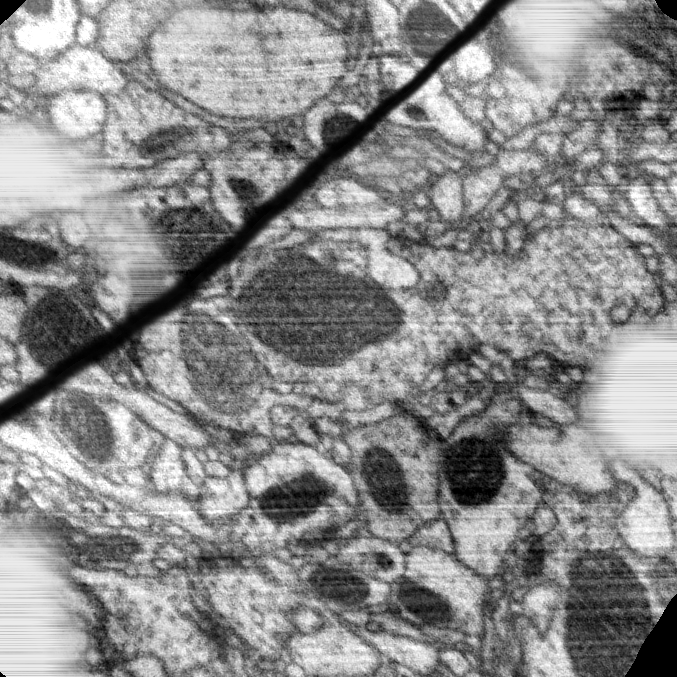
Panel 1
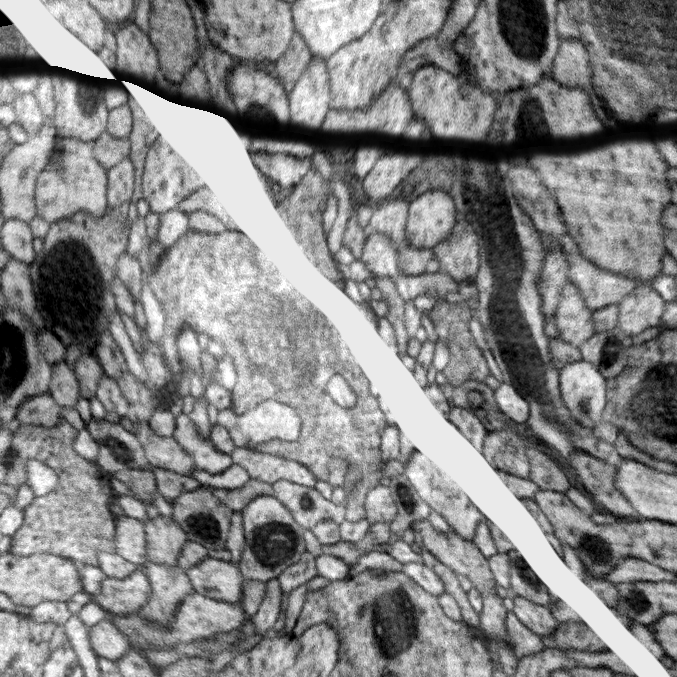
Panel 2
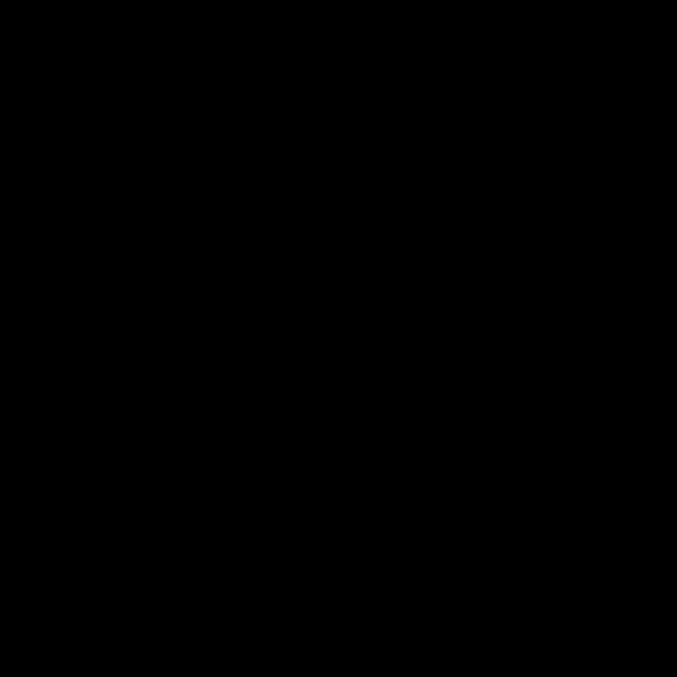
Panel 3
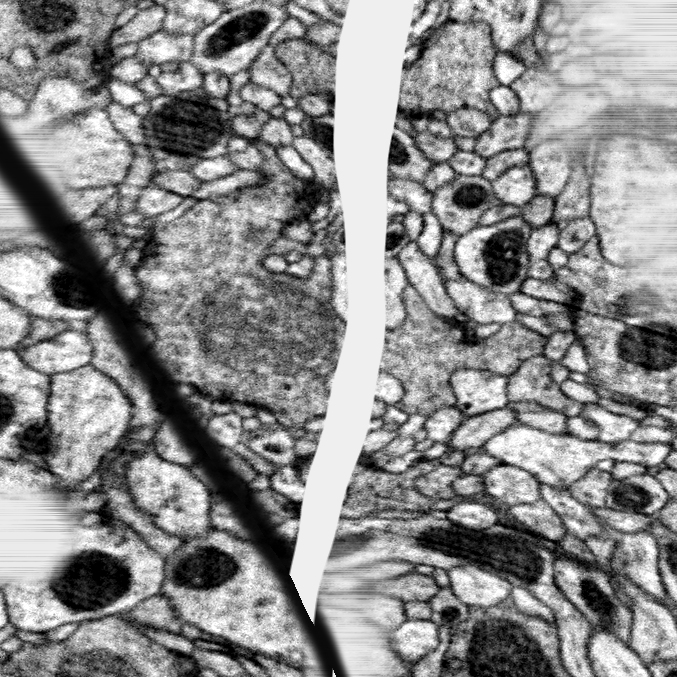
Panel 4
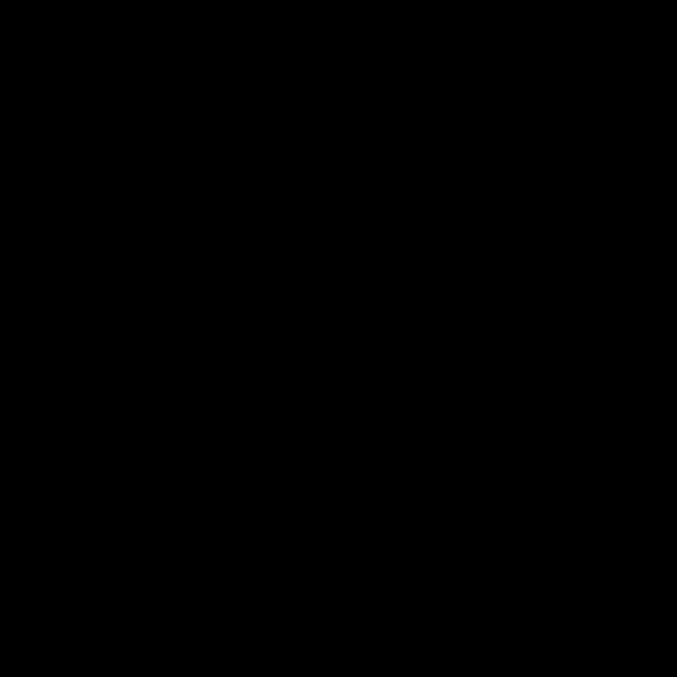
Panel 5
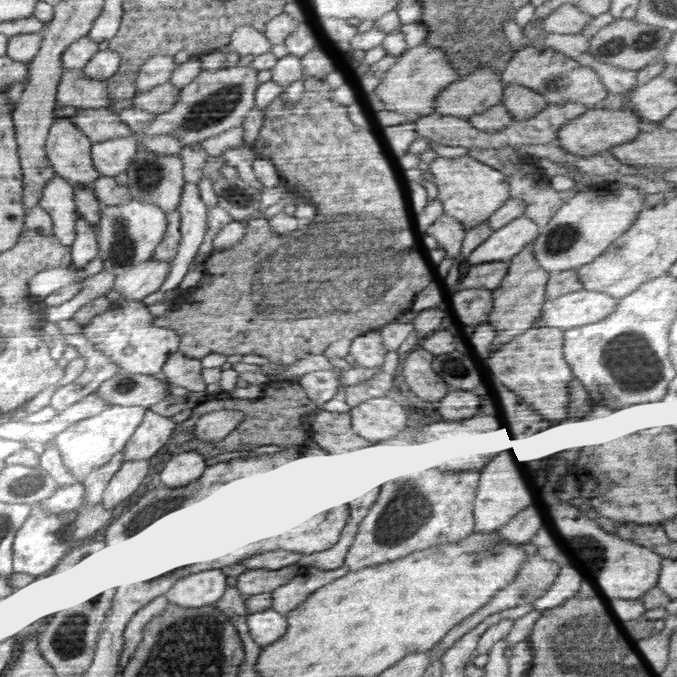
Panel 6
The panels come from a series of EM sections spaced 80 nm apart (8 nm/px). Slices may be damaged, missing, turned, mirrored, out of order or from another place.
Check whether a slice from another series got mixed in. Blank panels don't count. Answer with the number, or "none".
1

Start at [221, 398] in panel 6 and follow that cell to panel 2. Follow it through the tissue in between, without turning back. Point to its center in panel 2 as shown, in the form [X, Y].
[467, 364]

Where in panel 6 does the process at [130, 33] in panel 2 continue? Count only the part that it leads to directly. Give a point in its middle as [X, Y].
[600, 129]

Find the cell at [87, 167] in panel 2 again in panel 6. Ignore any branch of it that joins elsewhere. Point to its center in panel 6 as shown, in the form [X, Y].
[409, 87]

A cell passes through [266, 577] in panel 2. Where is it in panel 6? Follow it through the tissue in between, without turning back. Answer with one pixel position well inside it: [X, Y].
[128, 236]

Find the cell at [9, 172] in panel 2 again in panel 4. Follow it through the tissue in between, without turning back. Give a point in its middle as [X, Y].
[55, 97]

